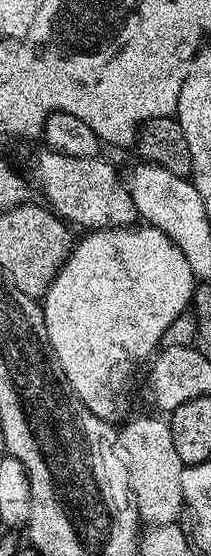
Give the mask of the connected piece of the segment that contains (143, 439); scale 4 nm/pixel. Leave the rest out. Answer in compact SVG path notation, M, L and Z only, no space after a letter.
M158 415L155 416L128 419L118 429L115 437L119 457L121 462L125 462L125 470L129 474L129 486L132 496L135 497L135 508L139 512L140 521L147 526L176 523L180 519L178 516L185 512L181 486L181 474L185 466L181 458L177 458L170 423Z

